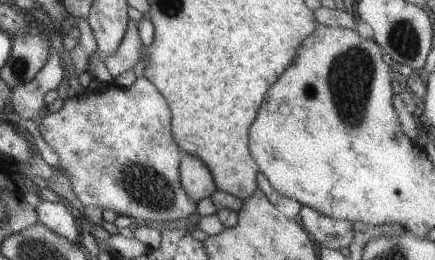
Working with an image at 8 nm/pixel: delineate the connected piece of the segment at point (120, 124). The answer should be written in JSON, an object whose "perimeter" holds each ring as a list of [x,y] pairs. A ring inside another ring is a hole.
{"perimeter":[[[144,77],[136,78],[136,81],[122,89],[122,87],[116,87],[113,83],[110,85],[101,86],[99,90],[88,92],[87,90],[81,95],[76,97],[66,98],[63,101],[63,107],[56,113],[49,112],[46,114],[38,129],[44,138],[44,141],[50,146],[50,149],[58,155],[59,167],[58,169],[68,177],[70,181],[70,187],[72,187],[72,193],[76,195],[77,199],[82,202],[82,206],[96,205],[102,207],[102,209],[114,209],[116,213],[120,215],[127,215],[131,219],[140,219],[142,221],[174,221],[175,219],[185,219],[190,217],[190,213],[196,209],[196,201],[190,199],[190,195],[182,187],[180,165],[181,160],[184,158],[182,149],[177,144],[177,140],[173,138],[172,131],[172,109],[169,107],[169,102],[158,91],[157,87],[154,87],[153,83],[150,83],[149,79]]]}

